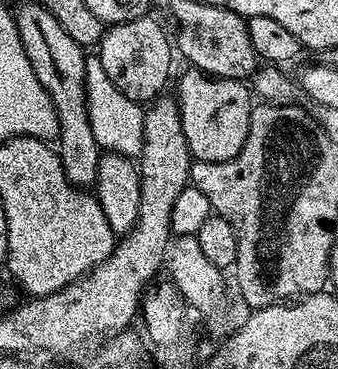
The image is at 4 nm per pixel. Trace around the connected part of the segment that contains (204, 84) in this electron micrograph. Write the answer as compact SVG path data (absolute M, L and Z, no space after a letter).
M186 69L178 79L176 102L184 141L188 141L190 154L197 162L228 161L244 149L250 124L252 91L243 80L225 79L206 75L197 69Z

